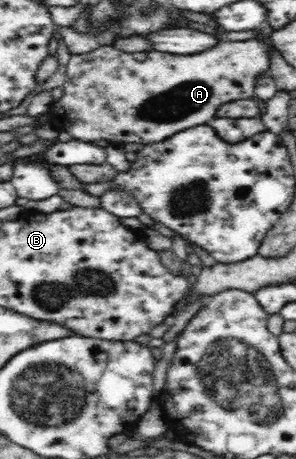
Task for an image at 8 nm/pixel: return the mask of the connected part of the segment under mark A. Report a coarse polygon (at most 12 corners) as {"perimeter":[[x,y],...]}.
{"perimeter":[[267,42],[71,55],[63,136],[157,143],[255,98]]}

